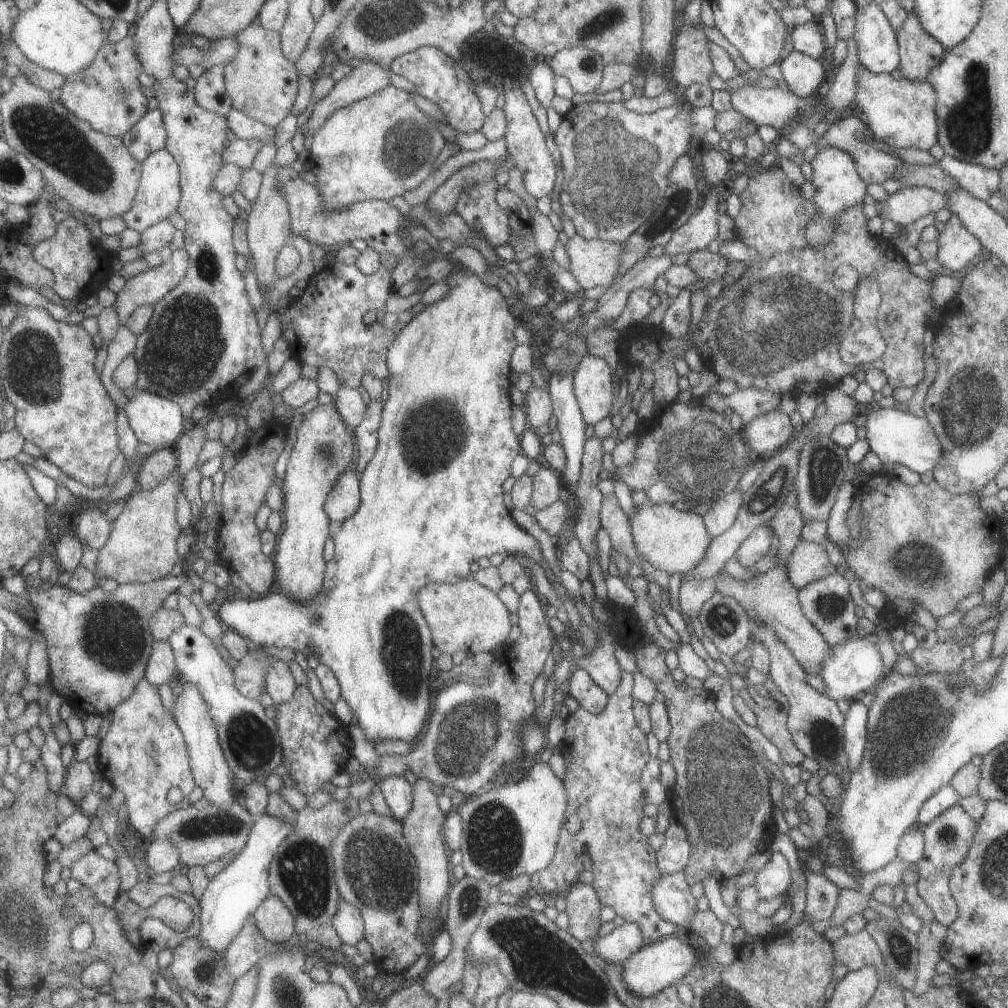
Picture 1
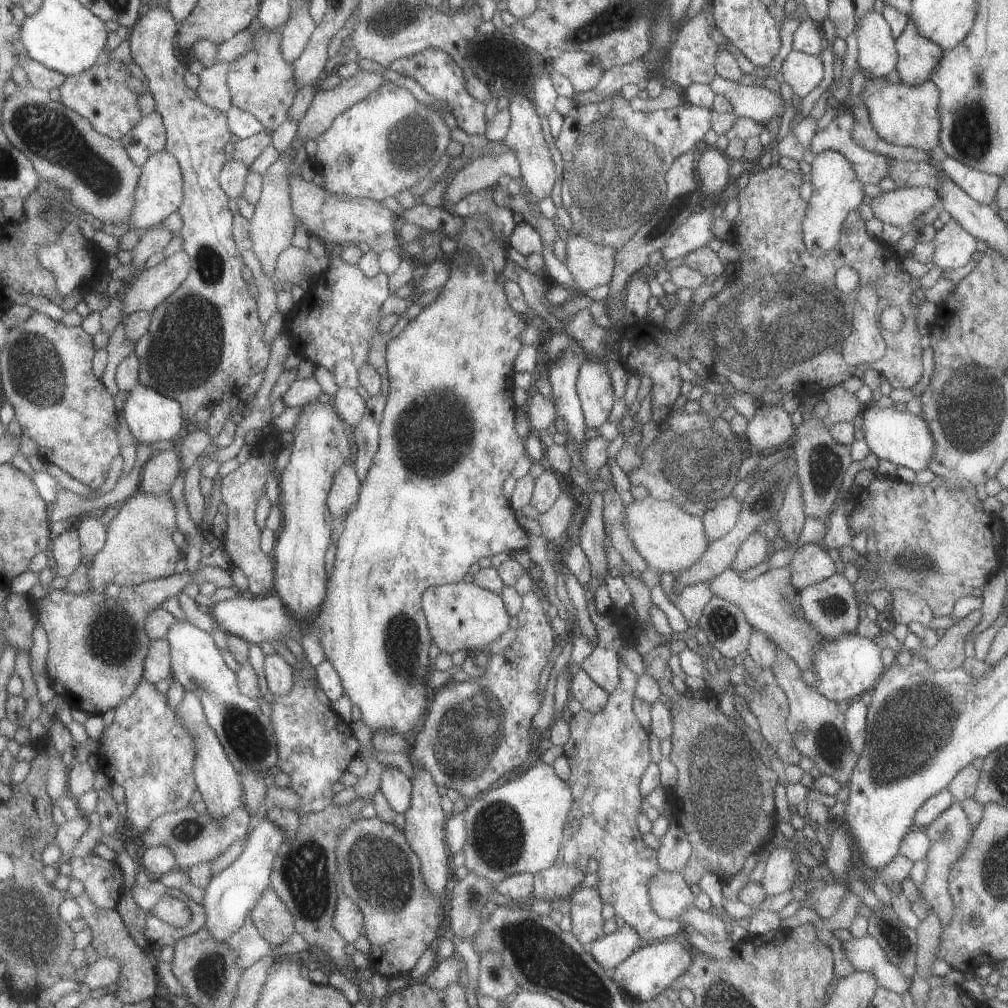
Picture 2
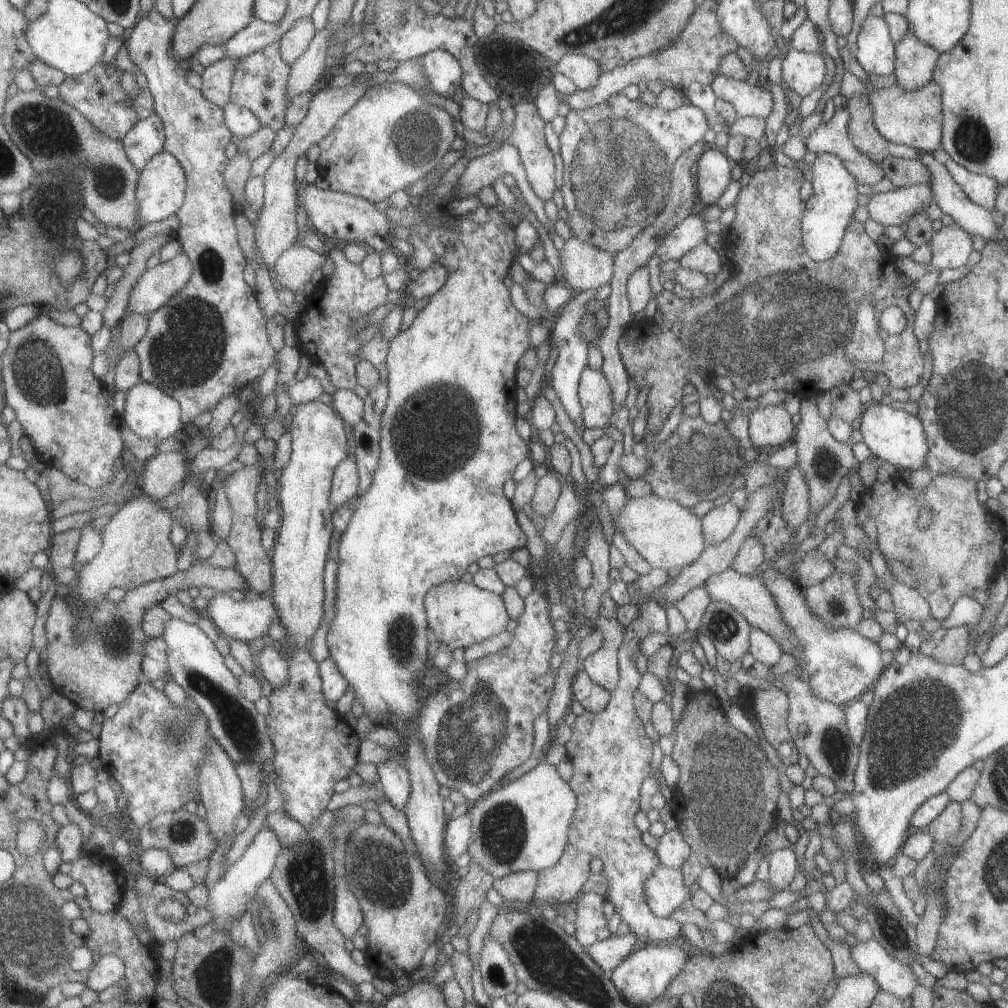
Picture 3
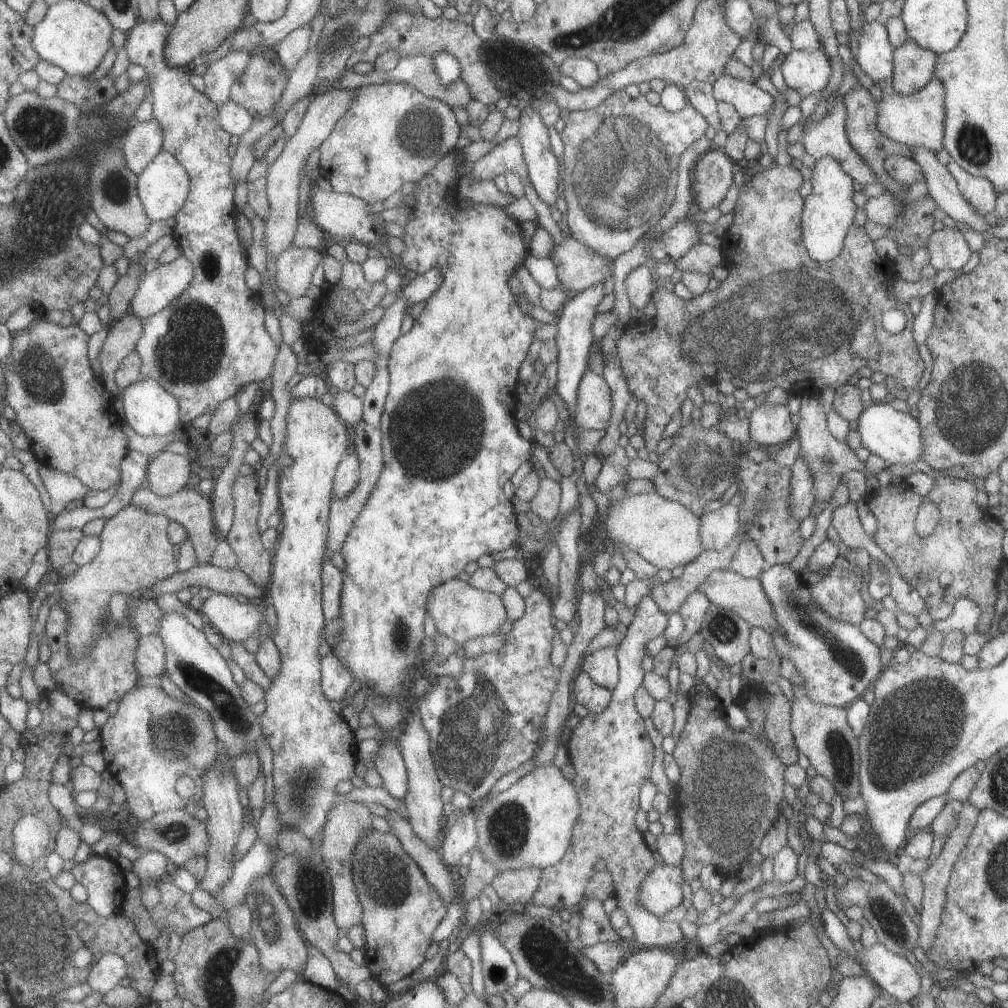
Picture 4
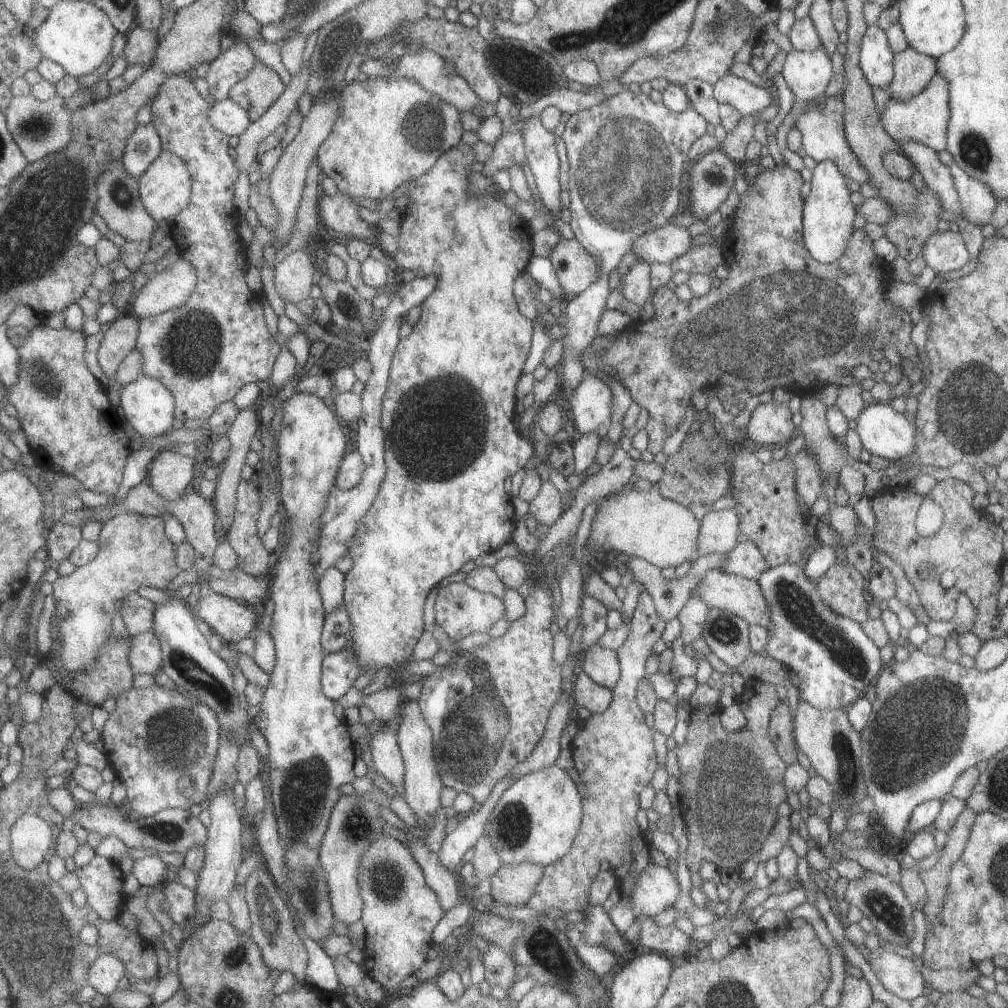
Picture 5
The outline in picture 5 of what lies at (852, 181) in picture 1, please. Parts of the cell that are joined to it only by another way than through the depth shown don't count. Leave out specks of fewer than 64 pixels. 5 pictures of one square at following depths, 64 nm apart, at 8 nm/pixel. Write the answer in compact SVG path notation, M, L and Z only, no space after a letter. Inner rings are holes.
M830 160L819 161L810 170L810 191L802 202L802 241L809 256L818 263L832 263L845 250L853 228L856 208L849 201L845 177Z

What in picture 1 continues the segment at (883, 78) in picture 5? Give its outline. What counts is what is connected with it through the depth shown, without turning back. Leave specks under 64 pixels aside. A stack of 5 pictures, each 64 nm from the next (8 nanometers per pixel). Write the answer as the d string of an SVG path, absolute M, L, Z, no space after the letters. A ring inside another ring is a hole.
M873 1L856 9L852 37L861 67L873 74L889 74L897 68L896 32Z

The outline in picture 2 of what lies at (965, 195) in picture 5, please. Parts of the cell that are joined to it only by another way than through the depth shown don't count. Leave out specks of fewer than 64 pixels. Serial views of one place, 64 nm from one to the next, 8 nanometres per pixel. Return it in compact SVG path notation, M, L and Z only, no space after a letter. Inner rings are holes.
M951 157L938 162L938 166L945 177L975 202L988 205L995 198L1000 183L998 176L972 169Z

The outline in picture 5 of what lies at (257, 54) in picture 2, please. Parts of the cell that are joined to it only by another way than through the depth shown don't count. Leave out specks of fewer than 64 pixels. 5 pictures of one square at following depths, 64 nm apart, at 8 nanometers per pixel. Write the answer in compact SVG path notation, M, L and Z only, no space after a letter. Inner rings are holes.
M258 60L247 78L230 90L228 98L242 106L255 122L279 100L285 89L281 75Z

